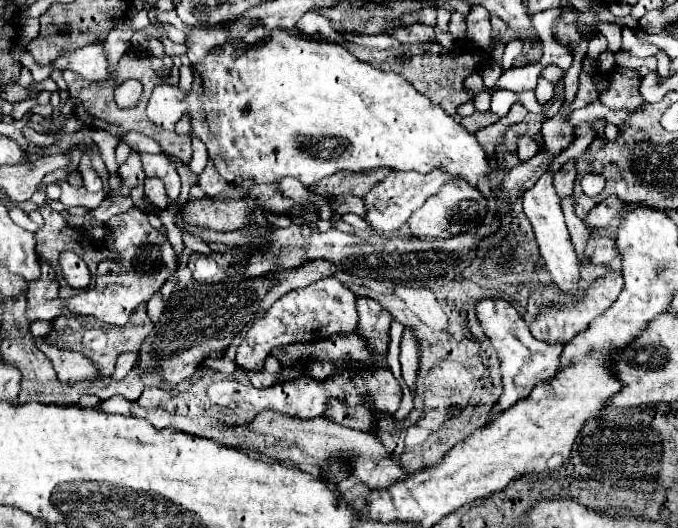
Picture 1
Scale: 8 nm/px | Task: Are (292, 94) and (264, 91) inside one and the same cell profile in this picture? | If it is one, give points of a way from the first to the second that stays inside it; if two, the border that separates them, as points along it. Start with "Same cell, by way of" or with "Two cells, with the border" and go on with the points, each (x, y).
Same cell, by way of (278, 91)

